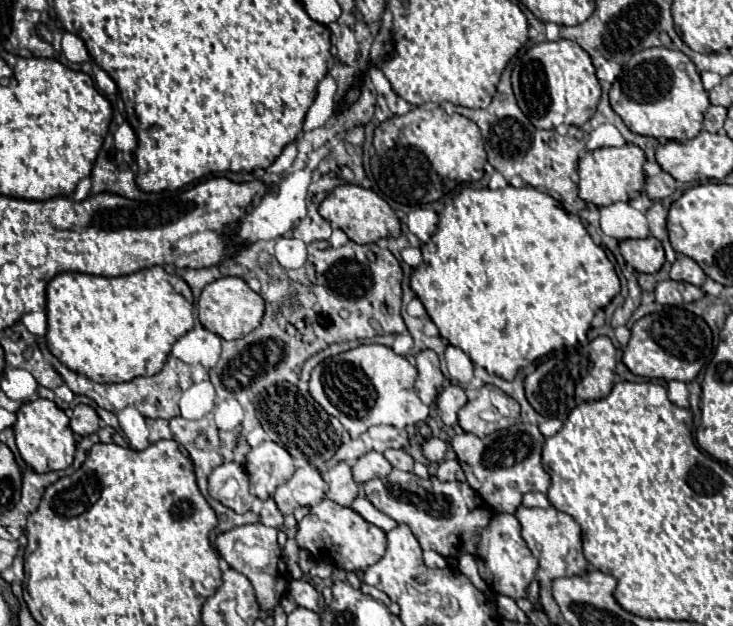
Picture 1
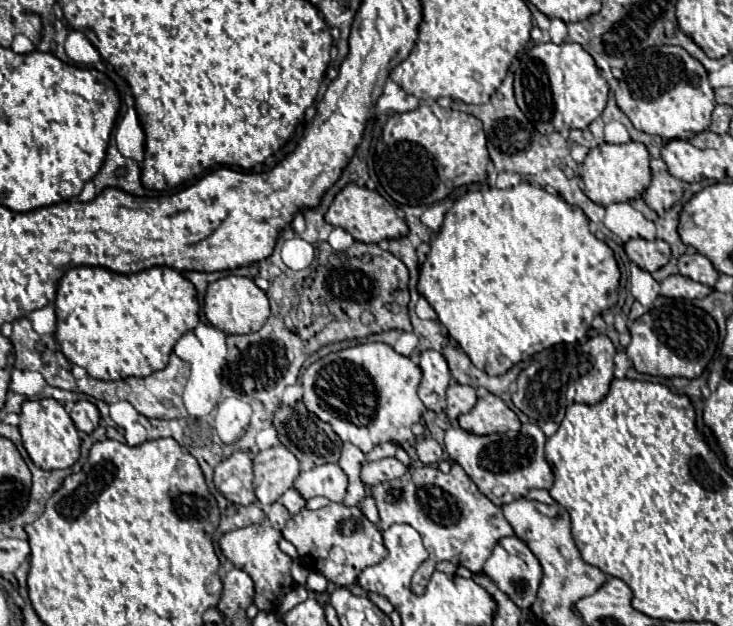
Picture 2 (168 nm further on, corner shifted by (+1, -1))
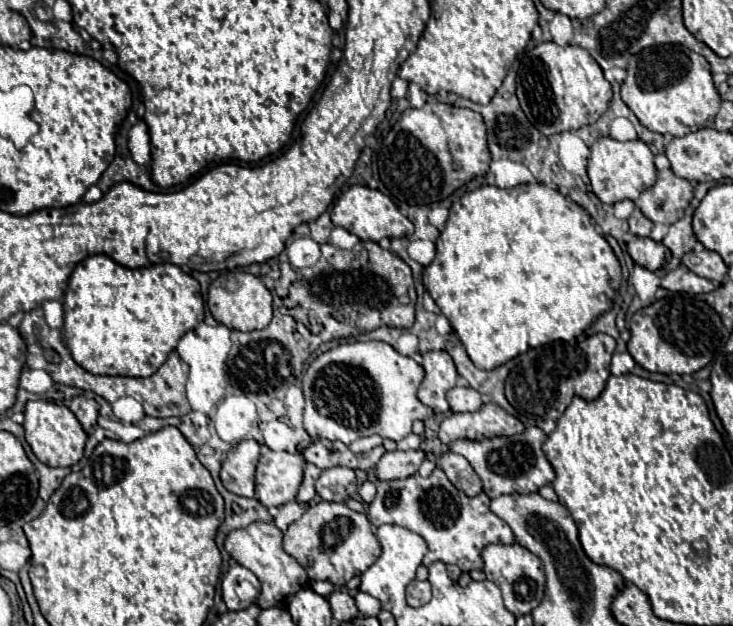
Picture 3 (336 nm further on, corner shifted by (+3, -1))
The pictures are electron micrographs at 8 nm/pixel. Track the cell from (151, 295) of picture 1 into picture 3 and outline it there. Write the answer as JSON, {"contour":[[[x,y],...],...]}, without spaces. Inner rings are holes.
{"contour":[[[107,255],[83,259],[65,291],[67,347],[83,369],[93,375],[149,377],[175,349],[181,335],[203,321],[203,297],[199,281],[173,263],[127,269]]]}

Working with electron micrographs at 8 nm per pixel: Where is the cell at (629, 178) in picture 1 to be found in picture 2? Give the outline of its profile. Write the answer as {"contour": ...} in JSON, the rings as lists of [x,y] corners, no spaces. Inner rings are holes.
{"contour":[[[629,141],[623,145],[609,145],[601,143],[593,147],[585,163],[581,165],[581,179],[585,183],[583,193],[597,205],[609,205],[619,201],[633,201],[643,195],[643,191],[651,183],[651,169],[649,169],[649,153],[643,143]]]}

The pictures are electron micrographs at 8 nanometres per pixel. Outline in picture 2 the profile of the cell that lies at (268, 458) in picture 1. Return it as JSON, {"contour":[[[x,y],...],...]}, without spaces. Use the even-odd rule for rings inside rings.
{"contour":[[[271,447],[253,457],[253,485],[261,505],[275,503],[299,475],[299,461],[285,447]]]}

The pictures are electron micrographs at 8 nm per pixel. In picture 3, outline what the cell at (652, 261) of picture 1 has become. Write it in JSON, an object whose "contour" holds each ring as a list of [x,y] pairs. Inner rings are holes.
{"contour":[[[637,237],[627,245],[627,253],[631,255],[631,259],[649,271],[657,271],[665,263],[665,251],[667,249],[651,237]]]}

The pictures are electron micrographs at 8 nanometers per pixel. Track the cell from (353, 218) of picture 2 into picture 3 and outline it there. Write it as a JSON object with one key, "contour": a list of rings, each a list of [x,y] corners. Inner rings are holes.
{"contour":[[[353,185],[343,195],[337,197],[331,211],[331,221],[337,227],[343,227],[357,235],[361,241],[379,241],[383,237],[411,237],[413,235],[413,223],[399,213],[397,205],[383,195],[381,191],[369,189],[365,185]]]}

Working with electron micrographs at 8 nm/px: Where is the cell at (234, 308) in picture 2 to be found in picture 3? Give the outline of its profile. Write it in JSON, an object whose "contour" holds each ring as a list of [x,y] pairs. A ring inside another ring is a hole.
{"contour":[[[227,271],[221,273],[211,285],[209,285],[209,295],[207,295],[207,305],[213,313],[213,317],[227,325],[229,329],[237,331],[255,331],[263,329],[269,325],[273,317],[273,295],[265,287],[265,283],[245,271]],[[235,275],[235,277],[233,277]]]}

